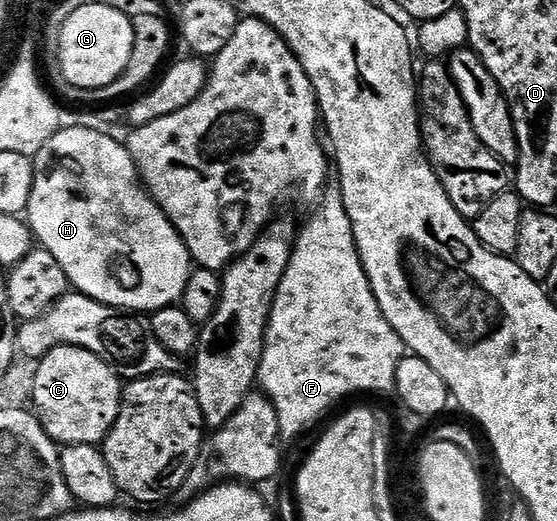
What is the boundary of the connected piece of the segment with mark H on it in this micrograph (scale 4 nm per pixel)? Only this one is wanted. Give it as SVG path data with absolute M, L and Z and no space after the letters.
M59 127L58 132L52 134L52 138L48 138L48 142L44 142L44 146L32 158L34 181L32 182L31 200L28 202L24 216L35 241L41 247L46 248L48 254L52 254L52 258L56 258L56 262L60 262L71 285L82 295L92 298L96 302L107 304L110 308L117 308L126 314L149 314L161 308L177 305L181 301L184 286L192 271L190 251L184 246L180 234L172 226L170 219L162 212L162 207L146 191L139 177L138 168L134 165L129 147L123 141L121 144L120 141L113 140L108 133L97 132L94 128L66 127Z

